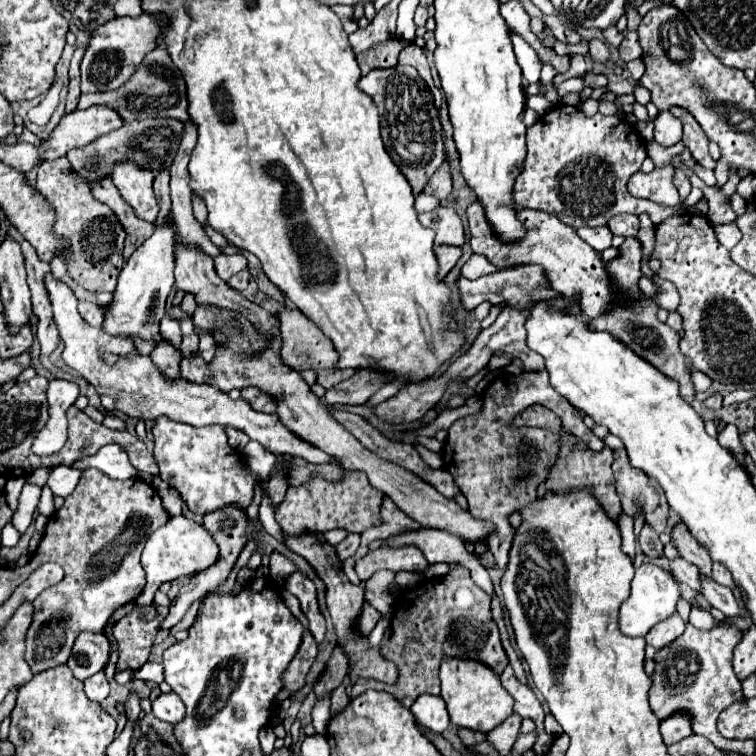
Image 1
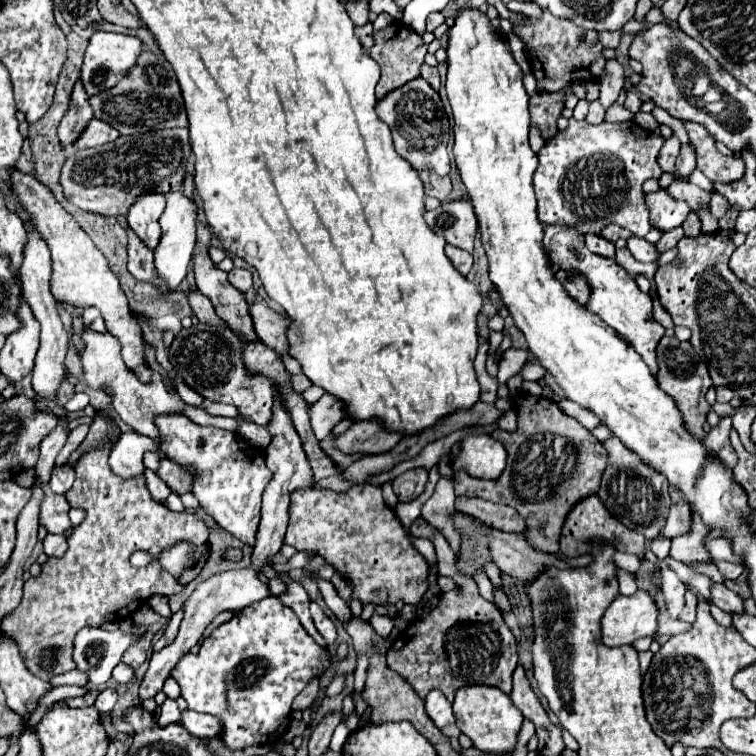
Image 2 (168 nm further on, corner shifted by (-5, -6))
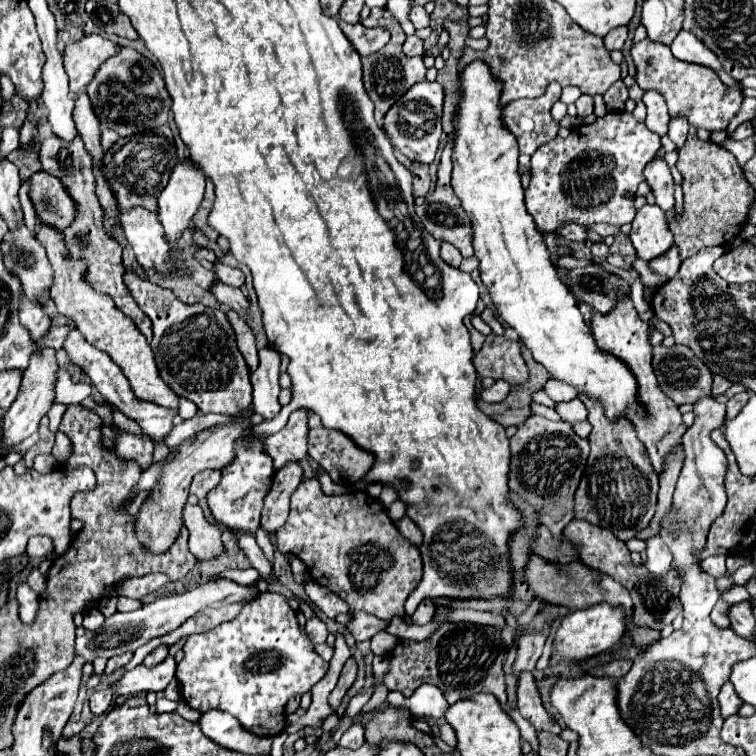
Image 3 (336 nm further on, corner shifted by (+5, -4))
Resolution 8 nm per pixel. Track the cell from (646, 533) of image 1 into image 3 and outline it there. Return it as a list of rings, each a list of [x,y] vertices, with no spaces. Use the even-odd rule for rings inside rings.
[[[730,586],[726,592],[720,592],[720,600],[728,602],[728,604],[734,604],[734,602],[740,602],[740,600],[750,600],[748,592],[744,586]]]

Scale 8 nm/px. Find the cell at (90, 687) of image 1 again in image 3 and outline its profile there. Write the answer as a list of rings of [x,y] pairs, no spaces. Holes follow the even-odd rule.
[[[98,688],[90,694],[90,710],[98,716],[102,712],[106,712],[110,708],[110,702],[112,702],[112,692],[110,688]]]

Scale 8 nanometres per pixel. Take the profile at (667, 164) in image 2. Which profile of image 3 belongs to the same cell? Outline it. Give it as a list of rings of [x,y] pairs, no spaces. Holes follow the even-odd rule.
[[[656,154],[644,168],[644,178],[650,184],[654,196],[656,196],[656,204],[668,212],[674,208],[674,182],[672,182],[672,174],[670,168],[664,160],[662,154]]]

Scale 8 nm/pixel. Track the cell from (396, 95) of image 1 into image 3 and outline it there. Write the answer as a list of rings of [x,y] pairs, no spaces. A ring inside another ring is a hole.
[[[418,82],[408,92],[392,104],[392,108],[384,116],[384,132],[388,134],[390,142],[396,150],[400,150],[410,160],[430,164],[438,150],[438,140],[442,134],[440,114],[442,114],[442,102],[444,102],[444,90],[438,82]]]

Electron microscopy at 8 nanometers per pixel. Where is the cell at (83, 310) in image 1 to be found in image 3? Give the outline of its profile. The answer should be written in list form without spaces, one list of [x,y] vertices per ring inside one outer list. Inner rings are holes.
[[[68,324],[66,326],[52,326],[52,332],[48,334],[48,344],[52,344],[52,348],[60,350],[72,330],[74,330],[74,326],[68,326]]]

